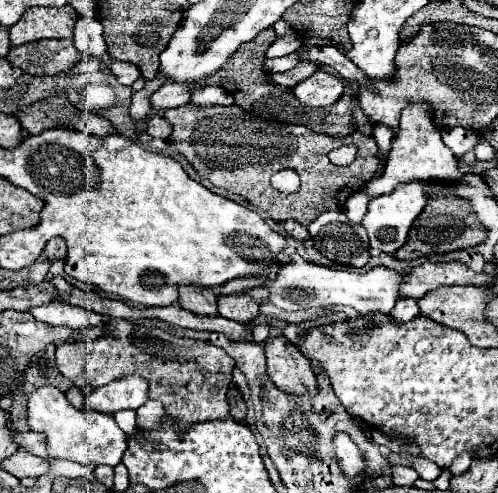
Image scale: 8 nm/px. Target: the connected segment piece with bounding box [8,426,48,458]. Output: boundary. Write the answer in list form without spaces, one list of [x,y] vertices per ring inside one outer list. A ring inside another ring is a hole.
[[[10,428],[10,436],[12,440],[16,442],[18,448],[24,448],[26,452],[34,454],[34,456],[40,456],[40,458],[48,458],[46,454],[46,440],[44,440],[44,434],[36,434],[36,432],[16,432],[14,428]]]

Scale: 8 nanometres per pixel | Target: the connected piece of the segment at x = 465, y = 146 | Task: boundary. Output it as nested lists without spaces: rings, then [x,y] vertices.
[[[450,128],[450,130],[444,130],[442,132],[442,138],[444,138],[444,144],[454,152],[454,156],[462,158],[466,152],[474,150],[476,144],[478,144],[478,134],[468,130],[468,128]]]

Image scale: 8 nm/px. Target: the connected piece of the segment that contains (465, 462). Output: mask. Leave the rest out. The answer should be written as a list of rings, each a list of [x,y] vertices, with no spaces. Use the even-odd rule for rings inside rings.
[[[460,454],[460,456],[458,456],[454,462],[452,462],[450,472],[452,472],[454,476],[462,476],[462,474],[466,474],[466,472],[468,472],[470,462],[472,462],[472,458],[470,458],[468,454]]]

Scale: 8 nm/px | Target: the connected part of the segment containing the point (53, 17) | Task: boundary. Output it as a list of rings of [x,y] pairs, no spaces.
[[[70,4],[62,8],[32,6],[8,30],[10,46],[20,46],[26,42],[42,40],[42,38],[72,38],[76,20],[78,20],[78,14]]]

